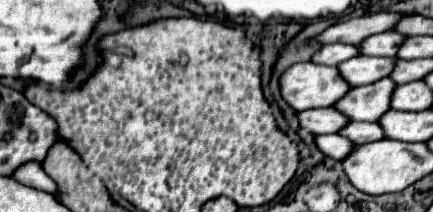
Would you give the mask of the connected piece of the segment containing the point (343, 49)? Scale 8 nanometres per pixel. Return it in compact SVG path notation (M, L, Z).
M331 43L331 45L323 45L317 53L313 53L311 61L313 63L321 63L321 65L337 65L345 59L351 59L359 55L355 45L345 45L345 43Z

